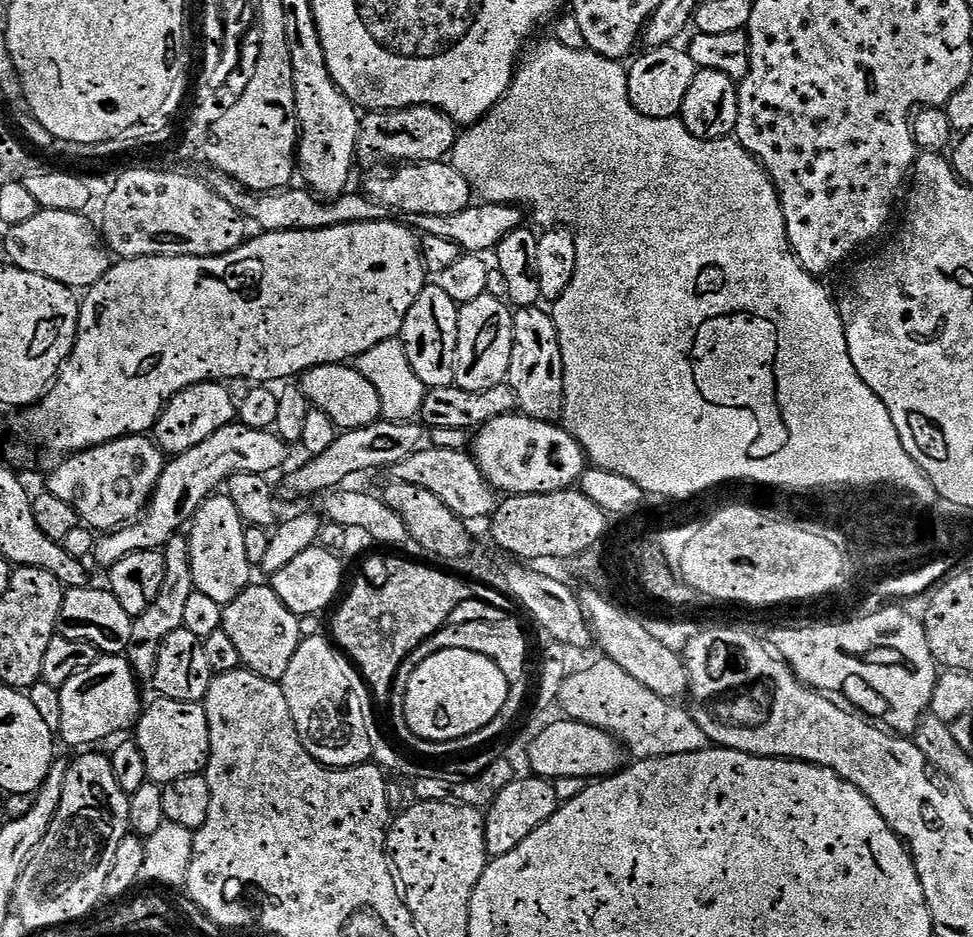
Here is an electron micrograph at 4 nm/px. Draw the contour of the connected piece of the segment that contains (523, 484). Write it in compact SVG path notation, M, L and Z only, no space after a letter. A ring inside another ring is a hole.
M523 414L499 416L475 429L470 440L470 455L497 493L512 496L538 497L545 496L548 492L571 489L586 467L584 448L572 437L567 427L556 422L547 424Z

